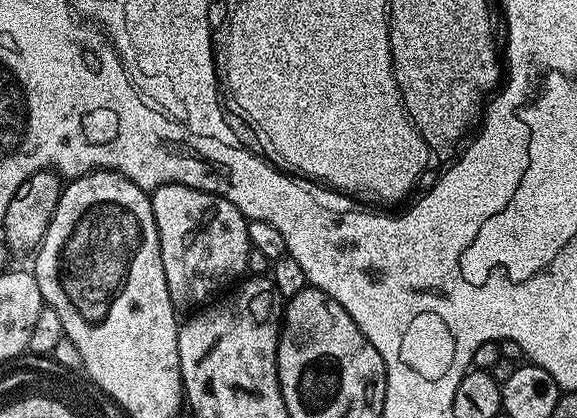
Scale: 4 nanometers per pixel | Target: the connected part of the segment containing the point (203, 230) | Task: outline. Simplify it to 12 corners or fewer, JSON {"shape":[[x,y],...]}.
{"shape":[[178,183],[150,196],[172,306],[249,272],[249,220]]}

